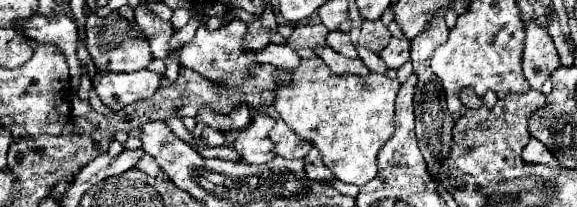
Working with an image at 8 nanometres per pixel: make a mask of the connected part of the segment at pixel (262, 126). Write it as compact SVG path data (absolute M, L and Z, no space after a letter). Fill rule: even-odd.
M254 113L254 115L256 119L238 133L234 149L240 151L244 163L266 163L274 157L268 131L276 125L276 121L266 113Z

